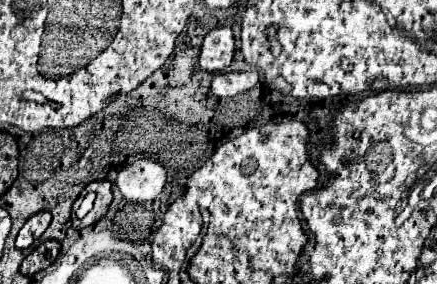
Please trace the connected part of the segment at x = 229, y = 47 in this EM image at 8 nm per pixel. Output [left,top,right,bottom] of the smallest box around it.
[199,28,235,72]

